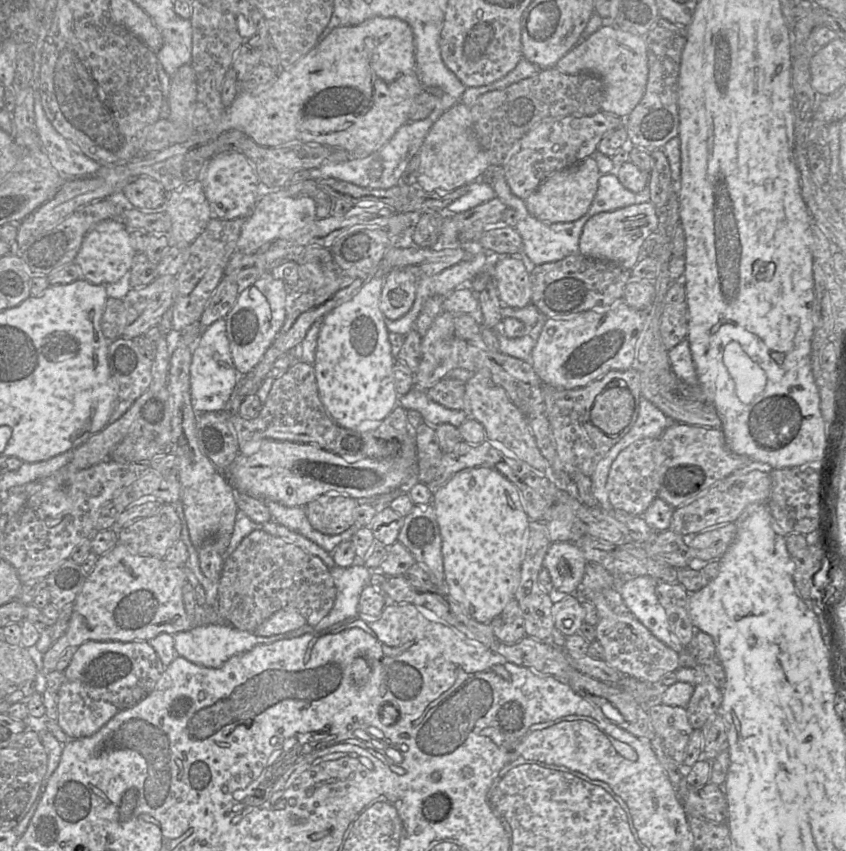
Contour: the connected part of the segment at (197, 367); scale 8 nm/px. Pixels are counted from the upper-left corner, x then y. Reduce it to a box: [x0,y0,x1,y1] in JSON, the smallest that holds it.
[189,318,239,413]

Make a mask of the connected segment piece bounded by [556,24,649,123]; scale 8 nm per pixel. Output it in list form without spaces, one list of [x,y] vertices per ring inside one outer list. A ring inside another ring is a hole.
[[[604,24],[589,37],[579,40],[557,62],[556,67],[565,74],[597,74],[606,87],[601,110],[624,119],[625,123],[646,92],[649,68],[645,37],[622,30],[613,24]]]

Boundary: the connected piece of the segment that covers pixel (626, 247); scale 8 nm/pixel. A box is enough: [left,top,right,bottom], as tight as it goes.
[579,201,658,271]

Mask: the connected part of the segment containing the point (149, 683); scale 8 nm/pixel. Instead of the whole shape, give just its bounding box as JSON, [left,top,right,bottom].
[57,641,165,739]

